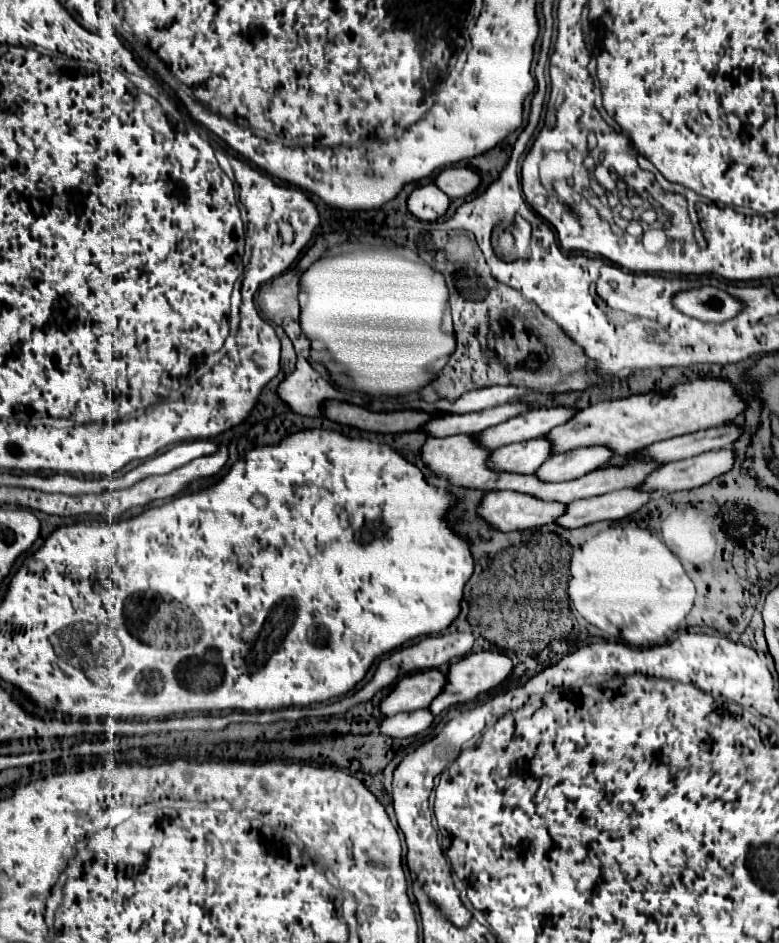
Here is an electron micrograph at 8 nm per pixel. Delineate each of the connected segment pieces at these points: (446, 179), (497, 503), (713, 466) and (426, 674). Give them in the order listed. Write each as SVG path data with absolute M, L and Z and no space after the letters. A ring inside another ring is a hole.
M449 166L443 168L435 180L439 190L443 190L449 198L461 198L471 194L479 186L479 176L465 166Z
M487 492L475 514L491 528L501 532L519 532L549 524L565 512L561 502L545 502L519 492Z
M711 450L687 460L655 468L637 488L641 492L679 492L699 488L731 470L733 450Z
M423 670L405 676L381 700L379 710L383 716L393 716L399 712L429 708L431 700L443 690L443 686L445 686L445 674L441 670Z

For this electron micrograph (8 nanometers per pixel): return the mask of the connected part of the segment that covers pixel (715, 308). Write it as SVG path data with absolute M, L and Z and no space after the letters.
M703 286L681 292L673 298L673 304L687 316L693 316L703 322L729 320L743 308L733 296L715 286Z

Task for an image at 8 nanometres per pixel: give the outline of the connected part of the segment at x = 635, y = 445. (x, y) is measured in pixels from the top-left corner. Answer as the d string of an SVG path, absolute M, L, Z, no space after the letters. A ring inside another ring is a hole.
M699 378L687 384L679 384L667 394L649 392L649 394L635 394L623 400L599 402L595 406L579 410L567 424L547 432L545 438L551 440L553 446L551 454L563 454L591 444L607 444L619 456L647 448L653 442L721 426L733 420L739 412L743 412L743 408L745 402L735 394L729 382L715 378L703 378L703 380Z

